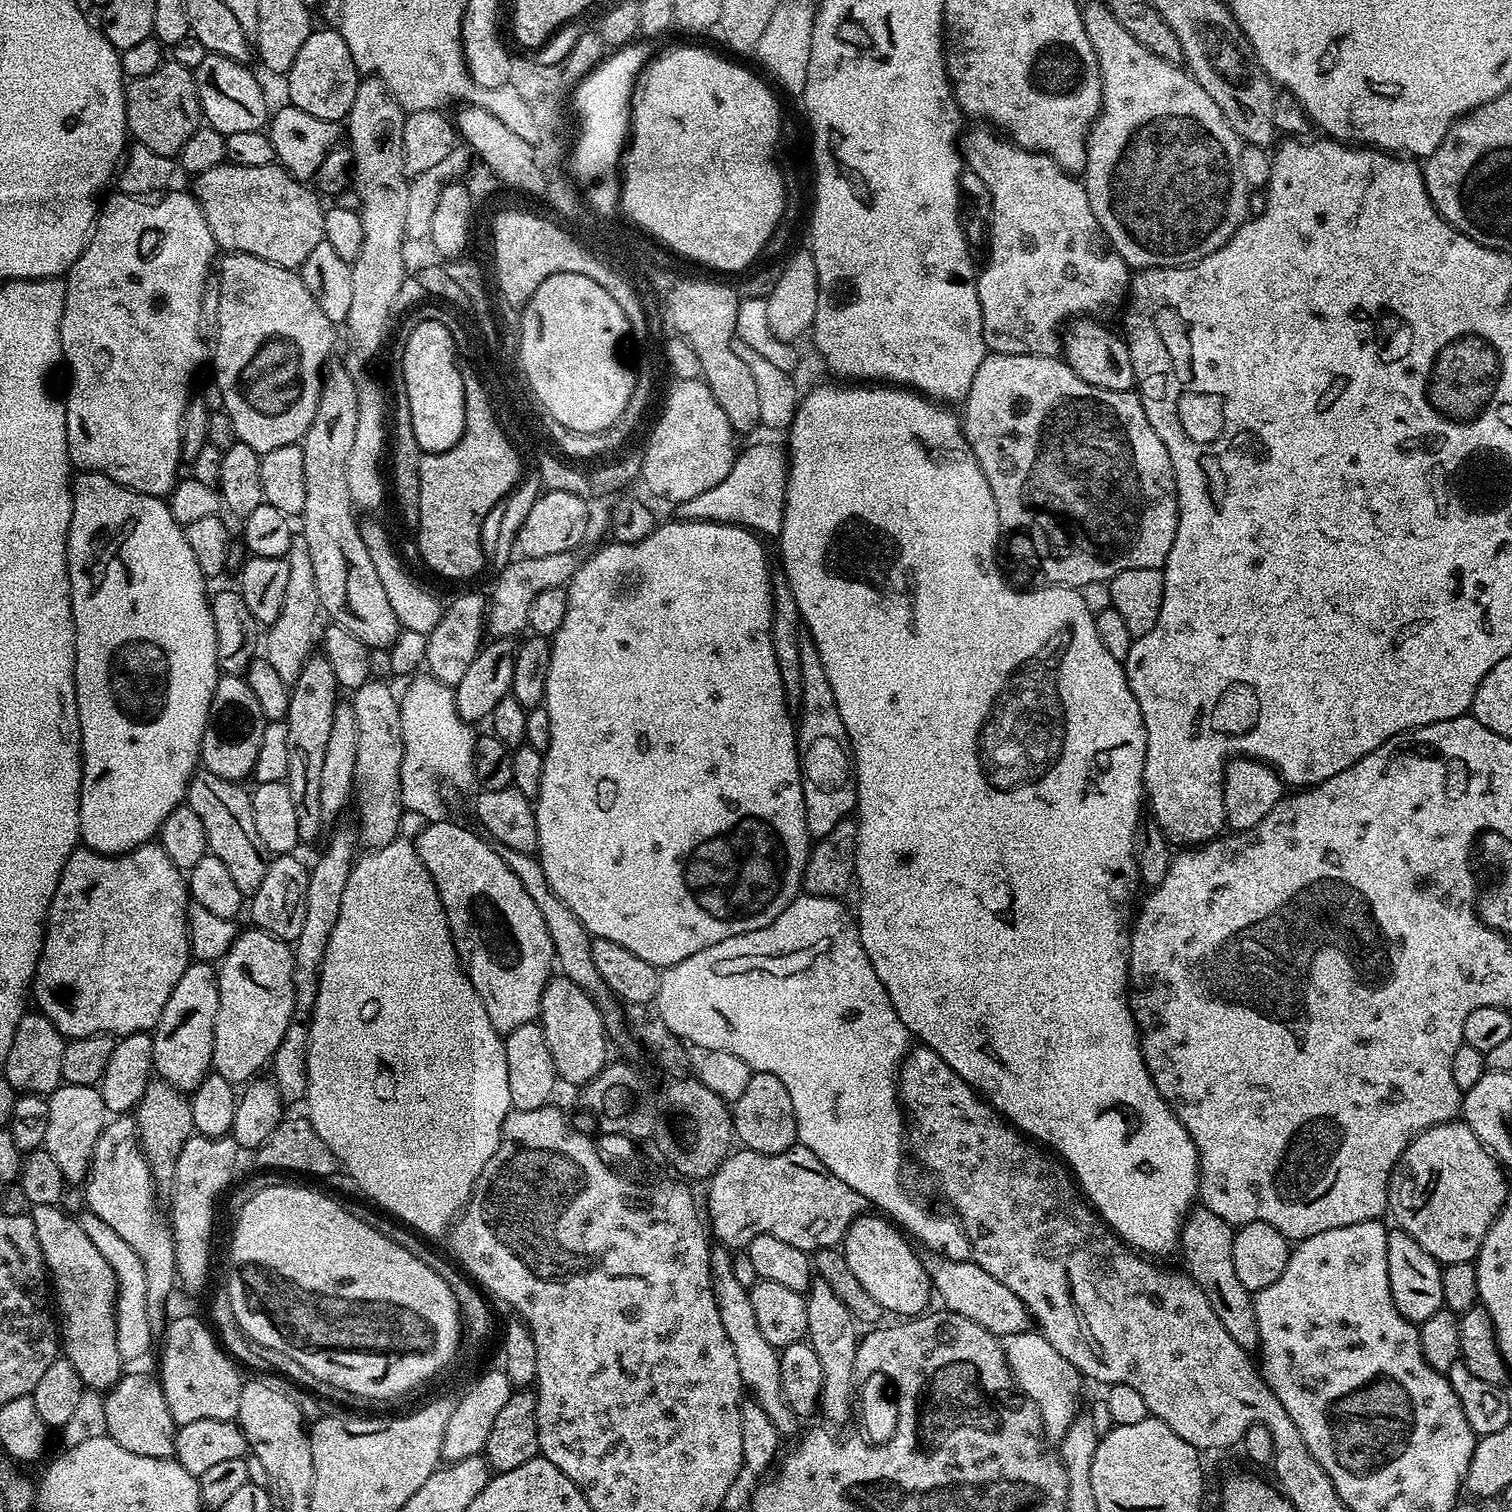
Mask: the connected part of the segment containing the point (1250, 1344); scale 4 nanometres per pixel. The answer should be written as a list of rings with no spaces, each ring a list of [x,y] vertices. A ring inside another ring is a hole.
[[[1196,1206],[1189,1211],[1180,1228],[1179,1255],[1184,1255],[1183,1267],[1186,1274],[1206,1294],[1210,1310],[1218,1314],[1218,1322],[1226,1326],[1226,1334],[1246,1350],[1252,1350],[1260,1343],[1258,1320],[1252,1305],[1253,1293],[1242,1286],[1238,1273],[1234,1270],[1234,1228],[1222,1218],[1203,1206]]]

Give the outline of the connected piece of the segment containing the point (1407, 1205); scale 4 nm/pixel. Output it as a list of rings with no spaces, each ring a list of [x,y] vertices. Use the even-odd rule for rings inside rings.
[[[1435,1124],[1408,1143],[1394,1166],[1388,1183],[1390,1216],[1396,1219],[1395,1223],[1401,1230],[1410,1234],[1410,1238],[1414,1238],[1414,1242],[1418,1242],[1418,1246],[1422,1246],[1422,1250],[1440,1261],[1441,1265],[1473,1262],[1490,1226],[1502,1210],[1504,1199],[1510,1194],[1510,1188],[1504,1179],[1506,1173],[1500,1161],[1485,1148],[1468,1124]]]

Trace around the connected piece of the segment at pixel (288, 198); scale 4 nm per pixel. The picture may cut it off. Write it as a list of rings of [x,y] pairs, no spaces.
[[[225,162],[214,166],[214,170],[206,170],[195,177],[194,184],[194,195],[206,218],[206,226],[210,226],[210,234],[214,238],[216,248],[225,248],[225,253],[250,254],[254,258],[274,262],[274,266],[296,270],[306,262],[314,246],[325,243],[326,208],[325,205],[320,205],[321,197],[307,183],[295,180],[279,163],[273,162],[266,166],[238,166]]]

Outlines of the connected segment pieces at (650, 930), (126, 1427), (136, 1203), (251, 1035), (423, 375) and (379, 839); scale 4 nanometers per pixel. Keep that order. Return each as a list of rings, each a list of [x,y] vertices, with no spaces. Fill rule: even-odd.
[[[672,518],[672,521],[670,521],[670,522],[669,522],[669,524],[664,524],[664,522],[660,522],[660,523],[657,523],[657,526],[656,526],[656,529],[654,529],[654,531],[652,531],[652,533],[651,533],[651,534],[650,534],[650,535],[648,535],[648,536],[647,536],[647,537],[646,537],[646,538],[642,538],[642,542],[634,542],[634,543],[633,543],[633,544],[617,544],[617,543],[615,543],[615,542],[608,542],[608,545],[606,545],[606,546],[605,546],[605,548],[600,548],[600,549],[598,549],[598,550],[597,550],[597,552],[596,552],[596,553],[594,553],[594,554],[593,554],[593,556],[592,556],[592,557],[590,557],[590,558],[589,558],[589,560],[588,560],[588,561],[586,561],[586,562],[585,562],[585,564],[584,564],[584,561],[583,561],[583,563],[581,563],[581,564],[580,564],[580,565],[579,565],[579,567],[577,567],[577,569],[576,569],[576,572],[575,572],[575,574],[574,574],[574,575],[573,575],[573,576],[572,576],[572,578],[571,578],[571,580],[569,580],[569,581],[568,581],[568,583],[567,583],[567,585],[566,585],[566,591],[567,591],[567,594],[568,594],[568,605],[567,605],[567,606],[566,606],[566,616],[565,616],[565,617],[564,617],[564,618],[562,618],[562,624],[561,624],[561,625],[560,625],[560,626],[558,626],[558,630],[557,630],[557,631],[556,631],[556,635],[555,635],[555,636],[553,636],[553,637],[551,637],[551,641],[552,641],[552,653],[551,653],[551,654],[550,654],[550,666],[549,666],[549,667],[548,667],[548,673],[547,673],[547,674],[546,674],[546,690],[545,690],[545,691],[544,691],[544,702],[543,702],[543,705],[542,705],[542,707],[544,707],[544,708],[545,708],[545,709],[546,709],[546,710],[547,710],[547,712],[548,712],[548,713],[549,713],[549,714],[550,714],[550,742],[549,742],[549,743],[548,743],[548,749],[546,749],[546,751],[544,751],[544,752],[543,752],[543,753],[544,753],[544,765],[543,765],[543,766],[542,766],[542,786],[541,786],[541,787],[540,787],[540,793],[539,793],[539,794],[537,794],[537,796],[536,796],[536,797],[534,797],[534,811],[535,811],[535,813],[536,813],[536,829],[537,829],[537,830],[538,830],[538,842],[537,842],[537,843],[536,843],[536,846],[537,846],[537,849],[538,849],[538,859],[539,859],[539,862],[540,862],[540,865],[541,865],[541,866],[542,866],[542,870],[543,870],[543,871],[544,871],[544,873],[545,873],[545,874],[546,874],[546,882],[550,882],[550,886],[551,886],[551,887],[552,887],[552,889],[553,889],[553,890],[554,890],[554,894],[558,894],[558,898],[562,898],[562,902],[566,902],[566,906],[567,906],[567,907],[568,907],[568,909],[569,909],[569,910],[570,910],[570,911],[571,911],[571,912],[572,912],[572,913],[573,913],[573,914],[575,914],[575,916],[576,916],[576,917],[578,917],[578,918],[579,918],[579,920],[580,920],[580,921],[581,921],[581,922],[582,922],[582,926],[583,926],[583,927],[584,927],[584,929],[586,929],[586,931],[588,931],[588,933],[589,933],[589,934],[591,934],[591,935],[592,935],[592,936],[593,936],[593,937],[595,937],[595,938],[606,938],[606,939],[607,939],[607,940],[609,940],[609,941],[610,941],[610,942],[618,942],[618,946],[626,946],[626,950],[630,950],[630,954],[638,954],[638,958],[642,958],[642,962],[650,962],[650,963],[651,963],[651,964],[652,964],[652,965],[653,965],[653,966],[654,966],[654,967],[655,967],[655,968],[656,968],[656,969],[657,969],[657,970],[663,970],[663,969],[666,969],[666,968],[669,968],[669,967],[670,967],[670,966],[674,966],[674,965],[675,965],[675,964],[677,964],[677,963],[678,963],[678,962],[682,962],[682,958],[690,958],[690,954],[698,954],[698,950],[706,950],[706,946],[714,946],[714,945],[715,945],[715,944],[717,944],[717,943],[718,943],[718,942],[723,942],[723,940],[725,940],[725,939],[726,939],[726,938],[734,938],[734,937],[735,937],[735,936],[737,936],[737,935],[738,935],[738,934],[746,934],[746,933],[747,933],[747,932],[749,932],[749,931],[750,931],[750,930],[762,930],[762,926],[770,926],[770,922],[774,922],[774,918],[778,918],[778,914],[782,914],[782,910],[786,910],[786,906],[790,906],[790,902],[791,902],[791,901],[792,901],[792,900],[795,900],[795,899],[796,899],[796,897],[797,897],[797,896],[799,896],[799,895],[801,895],[801,892],[802,892],[802,885],[803,885],[803,883],[804,883],[804,867],[805,867],[805,866],[806,866],[806,862],[807,862],[807,861],[808,861],[808,854],[809,854],[809,851],[810,851],[810,837],[809,837],[809,834],[808,834],[808,827],[807,827],[807,826],[806,826],[806,810],[805,810],[805,809],[804,809],[804,791],[803,791],[803,790],[802,790],[802,778],[801,778],[801,777],[800,777],[800,752],[799,752],[799,751],[798,751],[798,749],[796,749],[796,729],[797,729],[797,725],[796,725],[796,724],[795,724],[795,723],[794,723],[794,720],[793,720],[793,717],[792,717],[792,720],[791,720],[791,718],[790,718],[790,717],[788,717],[788,715],[790,715],[790,709],[789,709],[789,706],[788,706],[788,701],[787,701],[787,700],[785,700],[785,699],[784,699],[784,687],[783,687],[783,686],[782,686],[782,674],[778,674],[778,658],[774,658],[774,646],[773,646],[773,645],[772,645],[772,577],[773,577],[773,573],[772,573],[772,572],[771,572],[771,571],[769,571],[769,572],[768,572],[768,556],[767,556],[767,554],[766,554],[766,553],[764,553],[764,544],[763,544],[763,543],[764,543],[764,544],[765,544],[765,541],[764,541],[764,540],[763,540],[763,539],[761,539],[761,537],[760,537],[760,536],[759,536],[759,535],[757,535],[757,533],[755,533],[755,532],[753,532],[753,531],[752,531],[752,529],[750,529],[750,528],[743,528],[743,527],[742,527],[742,525],[741,525],[741,524],[719,524],[719,523],[718,523],[718,522],[714,522],[714,521],[713,521],[713,520],[681,520],[681,519],[679,519],[679,518]]]
[[[125,1371],[116,1385],[108,1389],[103,1400],[103,1431],[115,1444],[122,1446],[122,1450],[130,1450],[130,1454],[142,1454],[146,1458],[168,1458],[175,1453],[178,1425],[170,1414],[170,1406],[166,1406],[164,1392],[155,1375]]]
[[[119,1115],[105,1125],[94,1148],[83,1188],[87,1211],[106,1222],[141,1258],[146,1281],[146,1318],[152,1334],[161,1335],[168,1321],[166,1304],[178,1282],[176,1255],[171,1225],[156,1208],[158,1190],[144,1153],[140,1151],[139,1132],[131,1115]]]
[[[248,926],[248,929],[241,931],[236,937],[234,946],[230,946],[230,950],[224,955],[223,960],[218,964],[218,1018],[214,1022],[214,1050],[212,1051],[212,1068],[214,1072],[221,1075],[226,1082],[233,1086],[244,1086],[249,1083],[257,1075],[256,1072],[260,1067],[267,1065],[271,1061],[272,1055],[278,1050],[278,1042],[282,1042],[282,1034],[286,1034],[286,1030],[294,1022],[294,962],[292,961],[292,948],[289,941],[279,940],[271,936],[269,932],[264,932],[262,929],[255,926]]]
[[[422,320],[420,325],[414,326],[405,343],[402,367],[404,367],[402,383],[408,399],[410,422],[421,453],[450,450],[456,445],[458,438],[462,438],[464,429],[464,391],[460,366],[457,363],[456,346],[452,341],[450,330],[437,320]]]
[[[369,678],[353,691],[350,698],[358,726],[358,752],[356,754],[356,778],[354,806],[356,802],[356,824],[358,840],[365,849],[385,848],[400,835],[400,767],[404,757],[401,738],[401,718],[396,694],[380,678]]]

